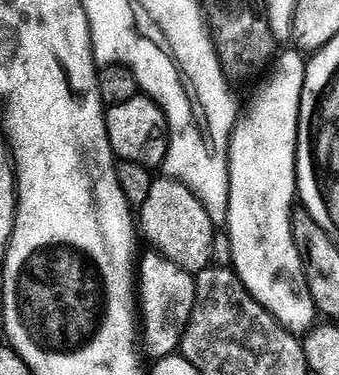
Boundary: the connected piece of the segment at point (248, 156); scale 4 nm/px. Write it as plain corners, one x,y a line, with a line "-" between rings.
289,47
286,53
278,52
272,62
274,73
257,93
257,101
242,112
231,133
229,145
229,205
226,231
229,231
231,262
234,273
245,284
247,291
277,320
284,329
294,335
305,335
313,329
314,303
304,278
303,263
299,251
292,243
289,211
298,200
297,195
297,132
301,118
301,96
305,82
306,54

